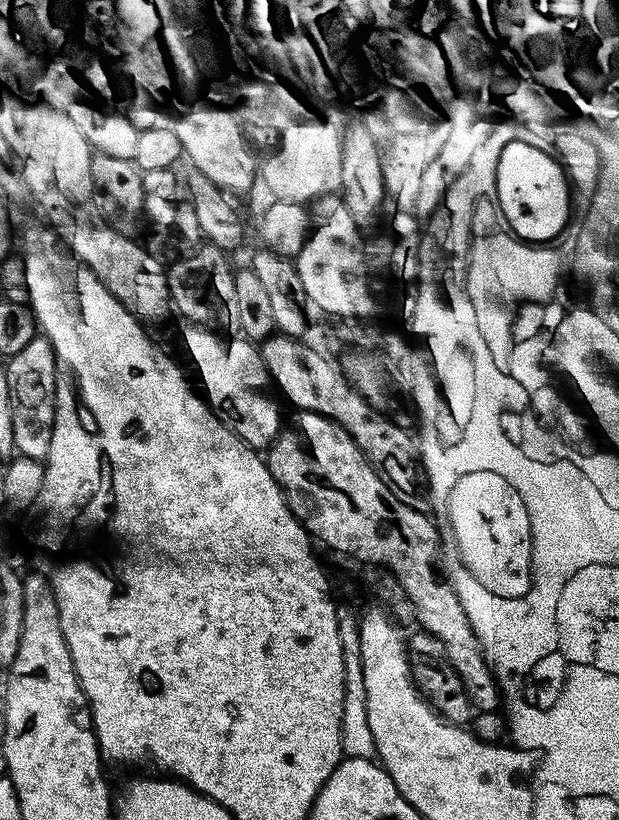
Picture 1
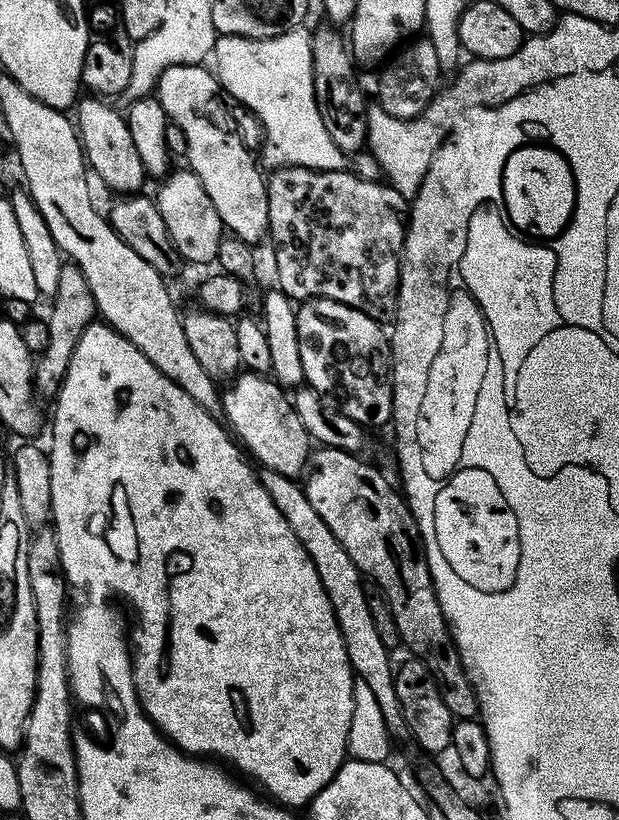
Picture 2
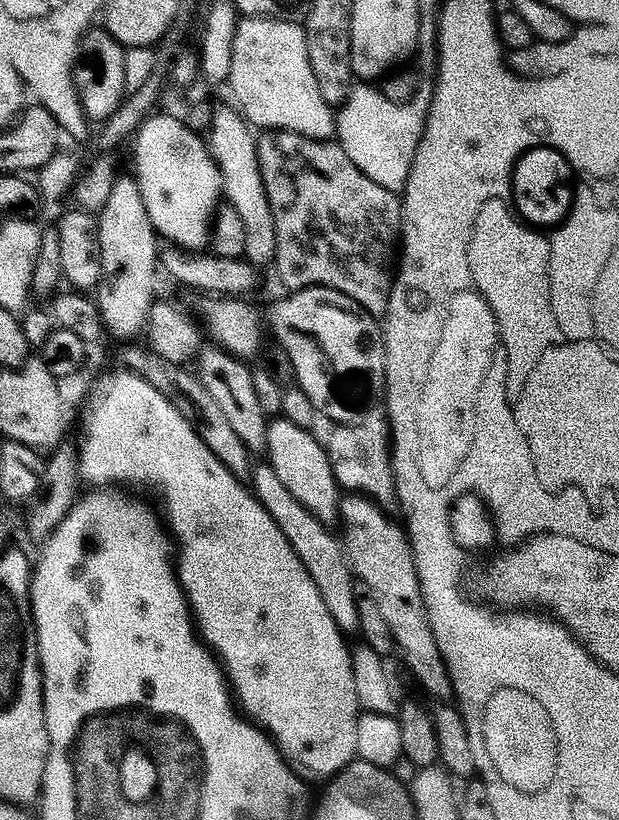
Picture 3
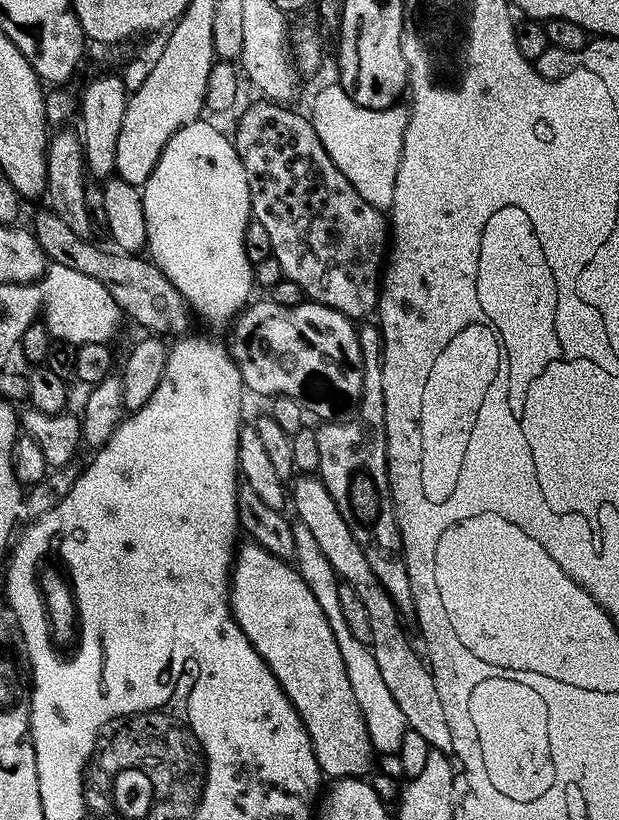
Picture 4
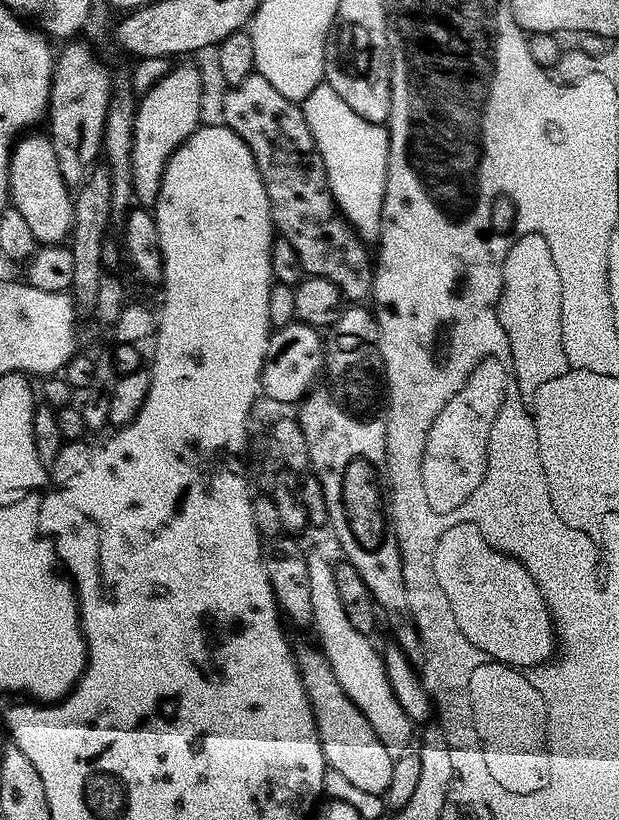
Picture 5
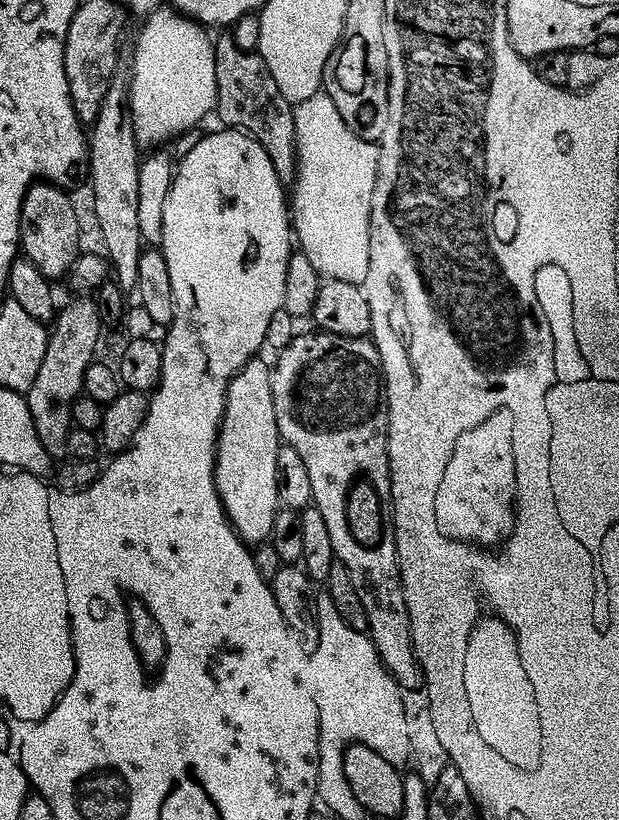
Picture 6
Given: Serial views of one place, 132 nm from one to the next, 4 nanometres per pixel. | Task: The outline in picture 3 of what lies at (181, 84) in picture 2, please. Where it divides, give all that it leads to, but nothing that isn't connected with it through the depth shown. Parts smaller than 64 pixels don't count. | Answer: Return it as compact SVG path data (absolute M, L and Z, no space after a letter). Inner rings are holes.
M217 103L212 109L212 124L206 132L208 152L220 167L223 199L242 220L242 230L246 230L243 259L253 266L271 265L276 258L276 235L274 218L270 214L270 204L258 170L257 137L252 136L253 129L243 115L231 103L228 104Z

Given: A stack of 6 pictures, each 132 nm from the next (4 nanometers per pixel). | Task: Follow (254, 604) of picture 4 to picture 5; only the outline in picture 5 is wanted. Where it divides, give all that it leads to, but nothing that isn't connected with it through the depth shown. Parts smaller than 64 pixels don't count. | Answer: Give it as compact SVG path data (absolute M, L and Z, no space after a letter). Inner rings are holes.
M319 647L304 648L301 652L299 649L295 658L308 701L312 703L325 765L331 771L333 768L350 787L368 796L383 797L384 791L390 786L394 757L387 752L386 746L382 746L378 734L374 734L362 710L358 710L358 706L354 706L354 702L350 702L350 698L338 686L338 680L330 670L330 662Z

